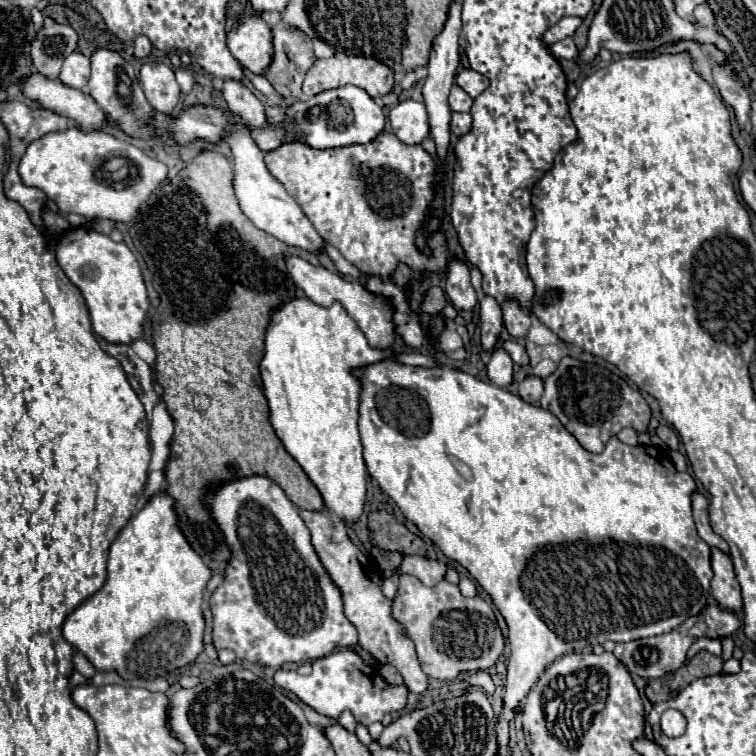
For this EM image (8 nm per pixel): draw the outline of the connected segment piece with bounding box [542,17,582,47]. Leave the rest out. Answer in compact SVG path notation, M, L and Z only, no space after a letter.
M564 17L564 19L560 19L556 25L552 25L546 33L544 33L544 43L546 43L546 47L550 47L552 43L558 43L560 39L566 39L566 37L572 37L574 35L574 31L576 31L576 27L582 23L582 19L580 17Z

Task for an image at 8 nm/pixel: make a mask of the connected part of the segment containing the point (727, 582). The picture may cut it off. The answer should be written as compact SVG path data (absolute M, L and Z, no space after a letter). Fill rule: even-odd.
M712 549L712 569L714 569L712 597L718 601L720 607L728 611L734 613L742 611L742 595L740 595L740 585L736 581L732 559L726 553Z

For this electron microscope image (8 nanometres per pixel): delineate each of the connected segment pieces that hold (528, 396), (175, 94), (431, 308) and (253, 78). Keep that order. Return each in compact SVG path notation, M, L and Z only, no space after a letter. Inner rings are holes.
M530 375L526 377L522 383L520 383L520 397L532 405L538 405L540 403L540 397L544 393L544 381L536 375Z
M144 63L140 69L140 83L146 99L156 111L162 111L162 113L174 111L180 97L180 87L176 83L174 71L168 65Z
M430 287L420 303L420 311L422 313L428 313L428 315L436 315L444 309L446 305L446 297L444 297L444 291L440 287Z
M242 67L242 73L244 73L246 79L250 79L250 83L254 85L256 91L260 91L260 93L264 93L264 95L272 95L272 93L276 93L274 87L266 81L264 75L256 75L256 73L252 73L252 71L248 71L248 69L244 69L244 67Z

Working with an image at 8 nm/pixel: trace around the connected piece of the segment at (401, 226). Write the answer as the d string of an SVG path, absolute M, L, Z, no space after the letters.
M380 133L366 145L348 145L324 151L312 149L304 143L286 143L276 151L266 153L264 163L268 171L284 185L288 195L296 199L322 239L332 243L332 247L336 247L344 255L344 259L356 265L364 275L386 277L396 269L400 261L406 263L412 271L438 271L446 267L448 249L442 231L430 239L430 257L424 257L414 245L416 229L422 227L424 213L434 199L432 181L436 169L434 157L428 155L420 145L404 145L400 143L400 139L396 139L394 133Z

